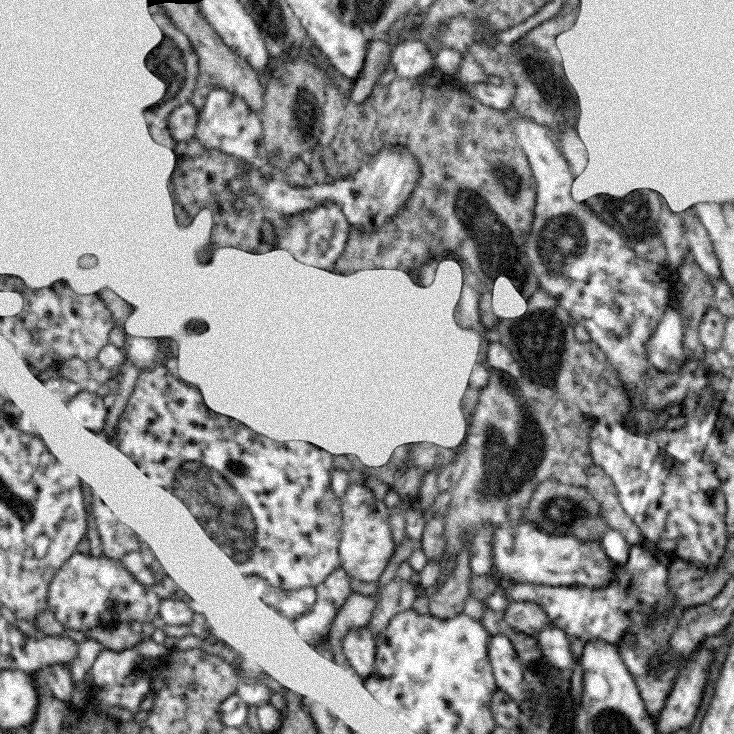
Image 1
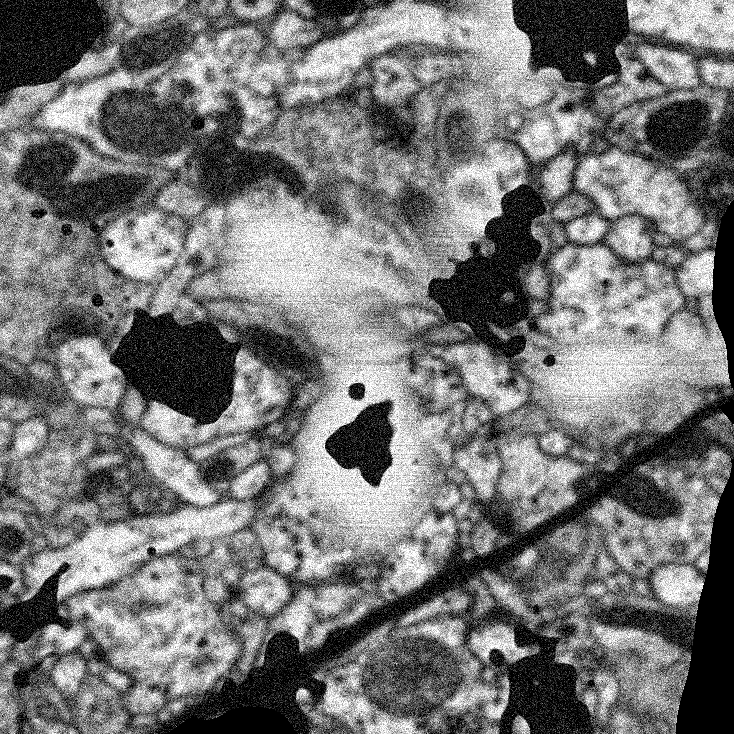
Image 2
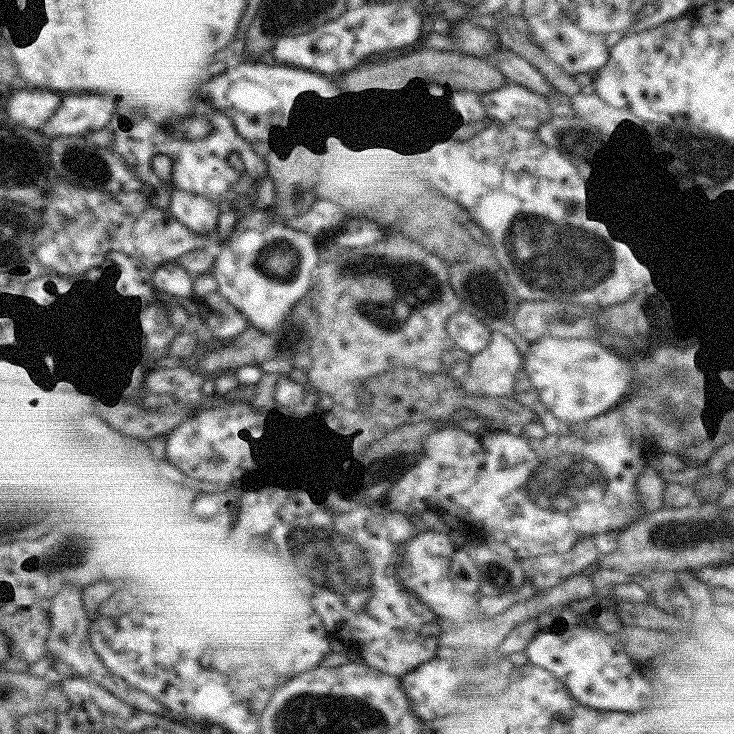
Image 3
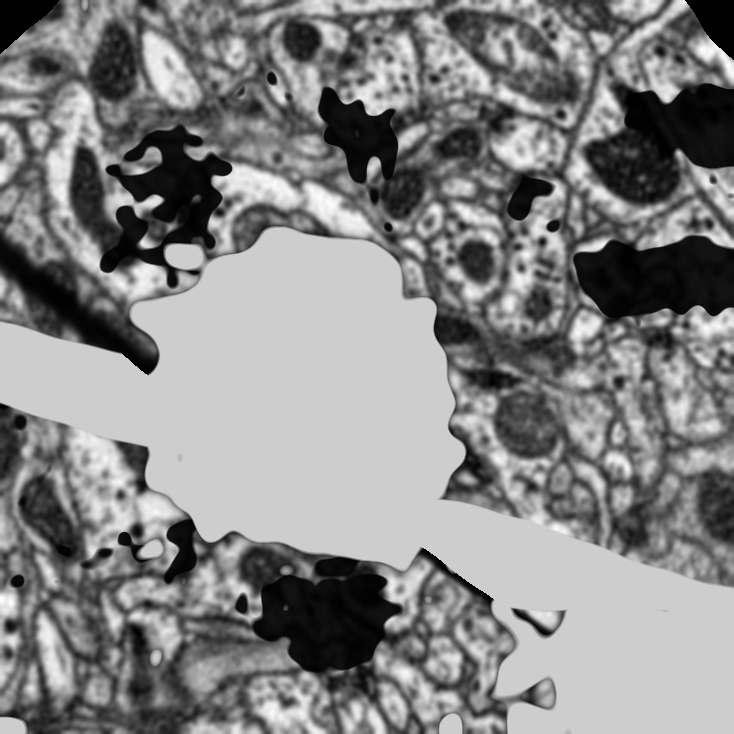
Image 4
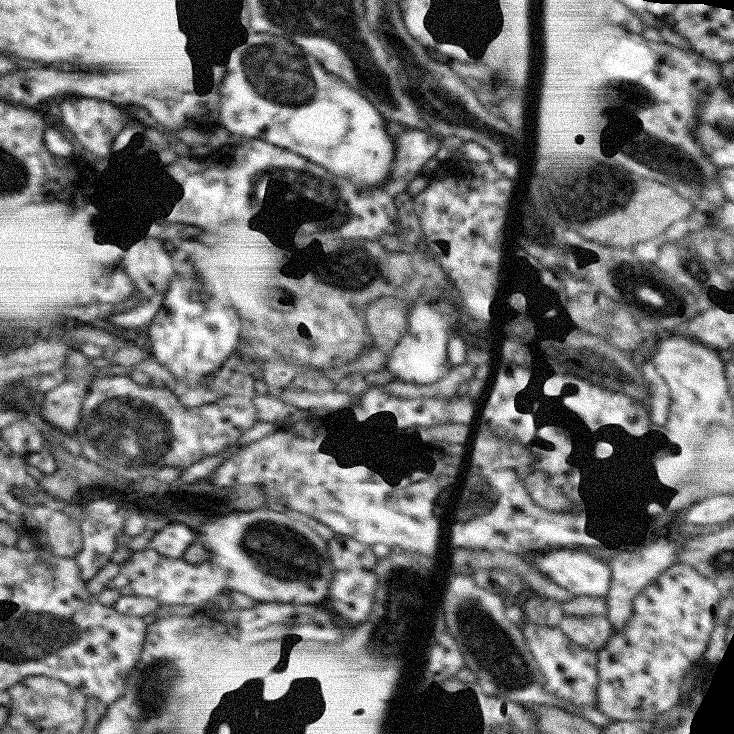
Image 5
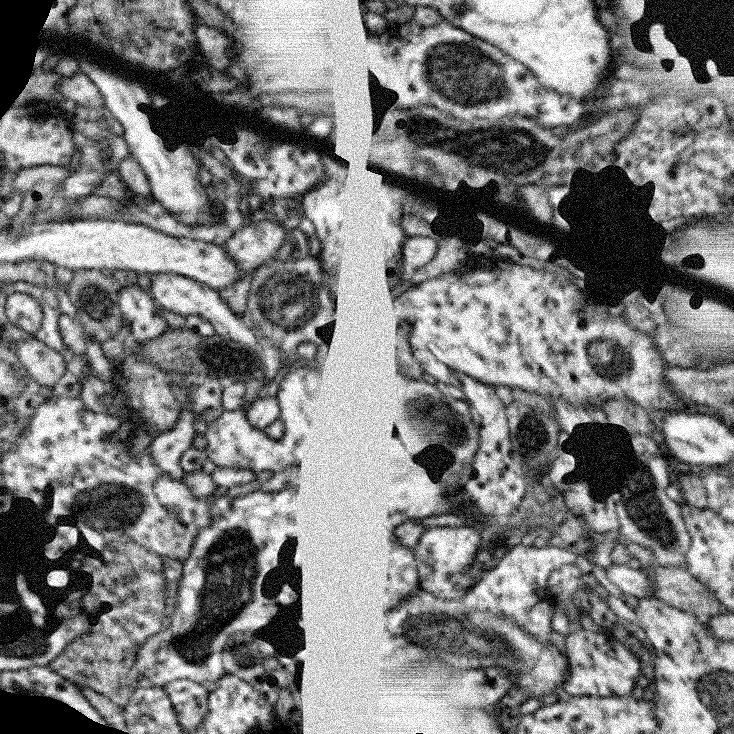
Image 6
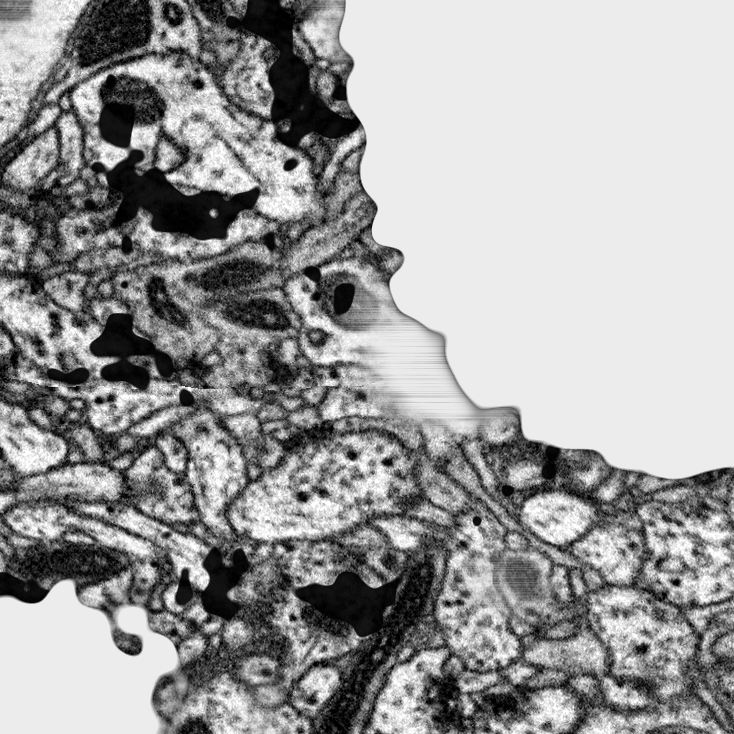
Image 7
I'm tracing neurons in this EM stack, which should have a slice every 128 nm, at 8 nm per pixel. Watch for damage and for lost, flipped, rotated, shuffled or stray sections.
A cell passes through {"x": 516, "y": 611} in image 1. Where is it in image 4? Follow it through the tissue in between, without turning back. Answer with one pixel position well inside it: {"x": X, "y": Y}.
{"x": 394, "y": 706}

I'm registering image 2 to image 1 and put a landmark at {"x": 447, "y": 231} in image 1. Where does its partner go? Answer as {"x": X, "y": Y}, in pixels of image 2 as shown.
{"x": 104, "y": 232}

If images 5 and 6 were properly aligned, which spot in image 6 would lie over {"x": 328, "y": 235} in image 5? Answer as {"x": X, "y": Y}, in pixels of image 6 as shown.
{"x": 498, "y": 113}

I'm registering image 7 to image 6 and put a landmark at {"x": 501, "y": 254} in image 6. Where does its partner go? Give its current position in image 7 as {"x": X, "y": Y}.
{"x": 318, "y": 422}

